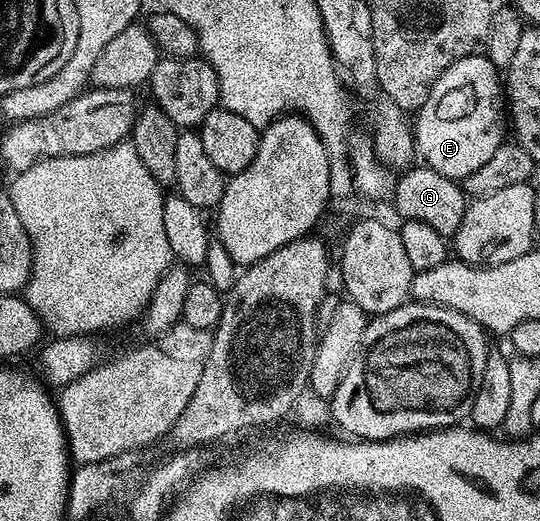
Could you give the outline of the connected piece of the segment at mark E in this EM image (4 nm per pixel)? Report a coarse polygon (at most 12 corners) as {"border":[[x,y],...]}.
{"border":[[484,52],[454,60],[415,118],[423,165],[468,178],[506,140]]}

